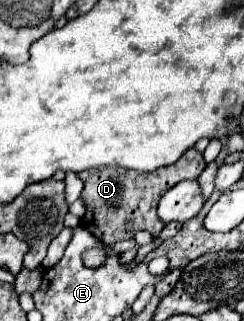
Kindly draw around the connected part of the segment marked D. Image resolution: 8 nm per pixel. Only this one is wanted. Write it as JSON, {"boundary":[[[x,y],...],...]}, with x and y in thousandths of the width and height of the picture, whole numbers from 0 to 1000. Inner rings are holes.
{"boundary":[[[775,464],[742,483],[742,495],[693,520],[652,526],[643,539],[561,539],[504,520],[398,520],[316,539],[316,551],[348,570],[332,626],[357,645],[357,664],[332,682],[332,701],[414,745],[430,763],[463,763],[504,745],[553,738],[561,720],[611,720],[627,738],[660,726],[676,707],[643,682],[643,632],[676,595],[758,558],[799,558],[840,526],[832,483],[799,464]]]}

